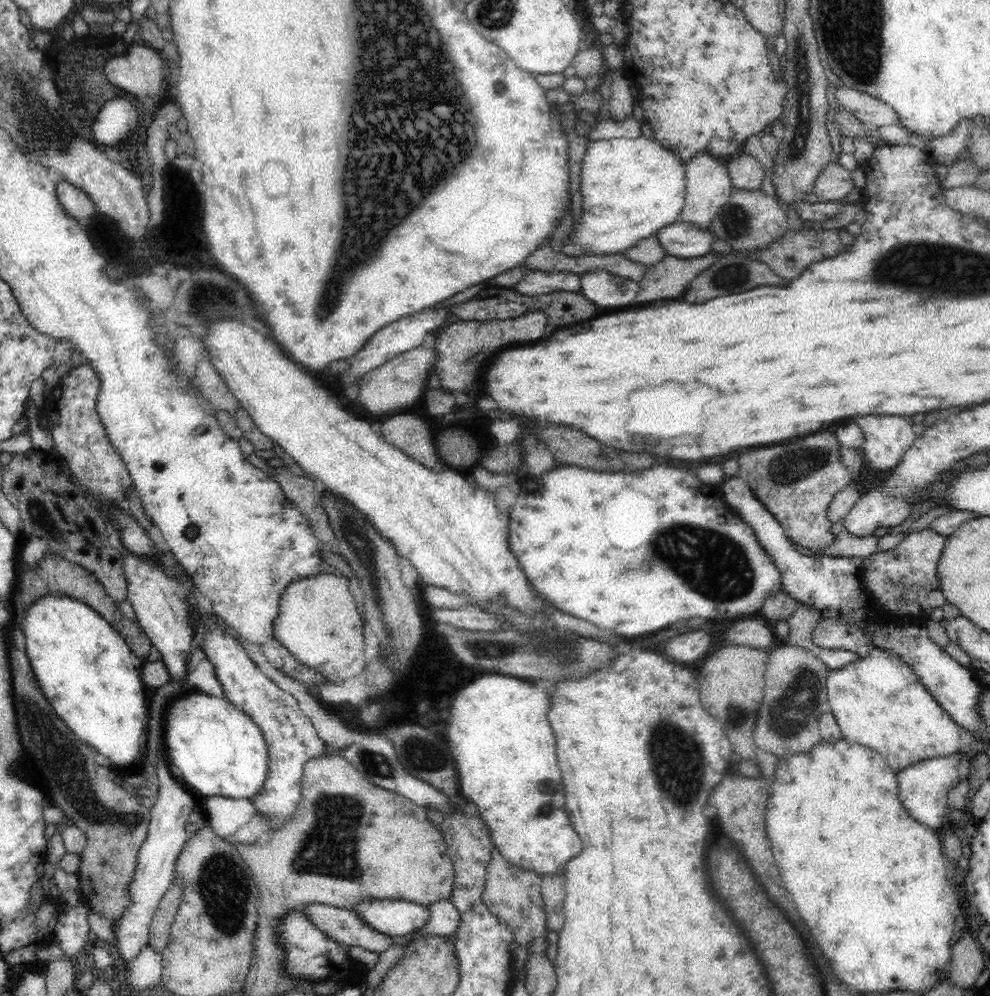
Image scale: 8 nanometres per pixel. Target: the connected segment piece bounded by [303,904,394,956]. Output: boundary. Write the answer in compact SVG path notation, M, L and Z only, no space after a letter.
M312 904L304 906L303 912L320 931L345 947L362 947L379 956L394 944L392 937L374 930L356 911Z

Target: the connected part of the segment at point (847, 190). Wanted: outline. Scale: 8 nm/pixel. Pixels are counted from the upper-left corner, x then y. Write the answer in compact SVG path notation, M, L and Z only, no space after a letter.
M837 162L826 165L814 184L814 194L818 196L819 202L837 201L857 195L850 173Z

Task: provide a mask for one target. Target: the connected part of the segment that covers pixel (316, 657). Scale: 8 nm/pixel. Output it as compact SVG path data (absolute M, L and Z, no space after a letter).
M322 572L316 578L290 584L274 622L274 637L296 656L296 660L326 675L332 684L356 676L364 664L362 625L348 591L348 582L339 574Z

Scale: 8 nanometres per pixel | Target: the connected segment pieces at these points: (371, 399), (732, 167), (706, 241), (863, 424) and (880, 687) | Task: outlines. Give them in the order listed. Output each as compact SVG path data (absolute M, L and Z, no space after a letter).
M417 346L396 355L360 379L358 382L360 386L357 396L358 404L368 414L368 419L374 426L391 417L406 414L407 410L410 410L414 404L421 400L421 396L426 390L425 380L430 370L428 362L436 359L434 355L435 352L432 350L426 350L424 346Z
M748 153L736 157L727 167L734 189L760 189L768 175L764 165Z
M676 221L658 234L660 245L676 258L698 258L712 252L716 236L710 228L701 229L688 221Z
M902 416L853 419L852 422L858 425L865 438L864 464L880 473L896 467L918 439L913 430L916 420Z
M871 647L870 652L836 670L829 670L827 697L831 713L836 717L842 736L849 741L858 741L887 757L888 765L897 773L908 766L929 758L946 756L960 751L959 726L924 687L916 671L900 657L886 649Z

